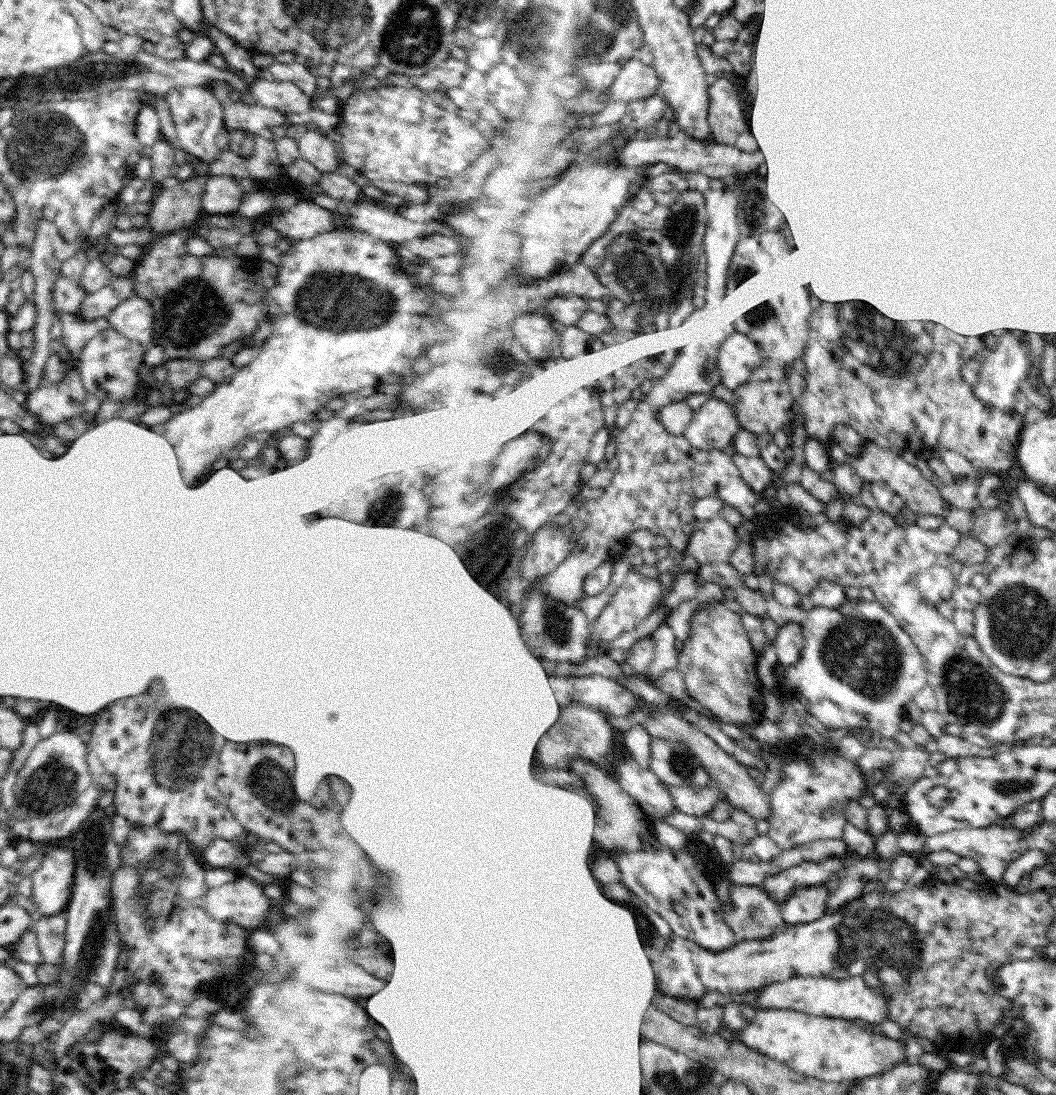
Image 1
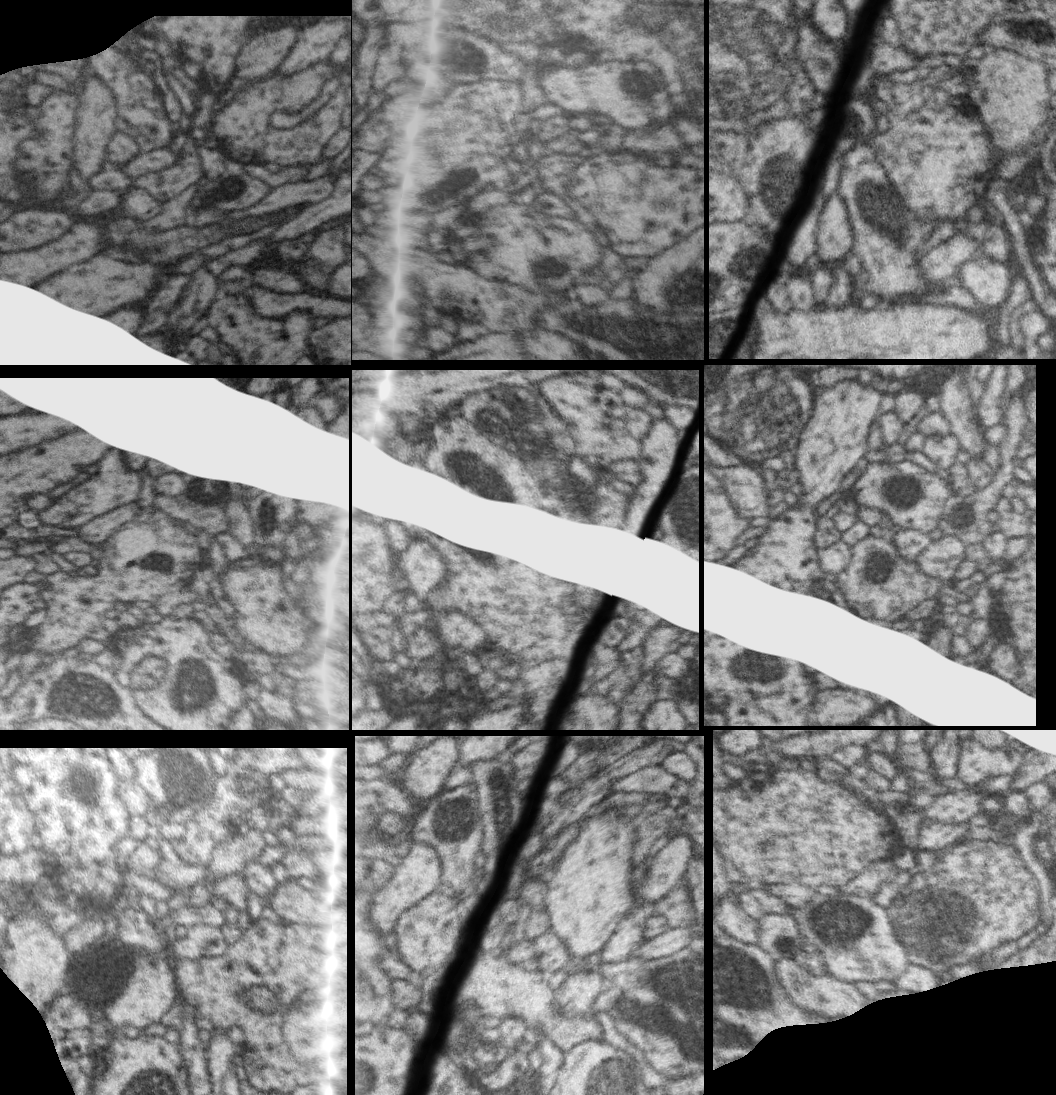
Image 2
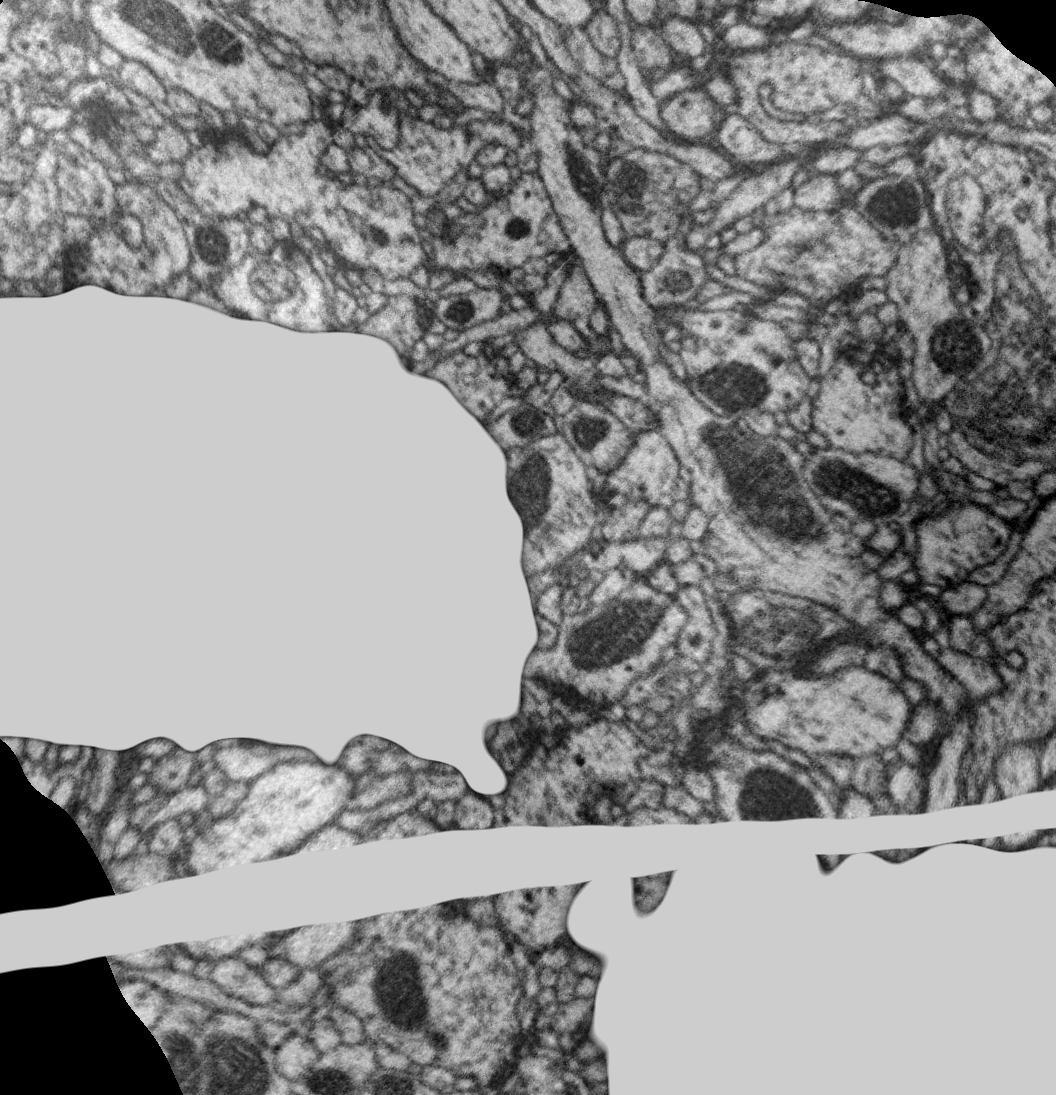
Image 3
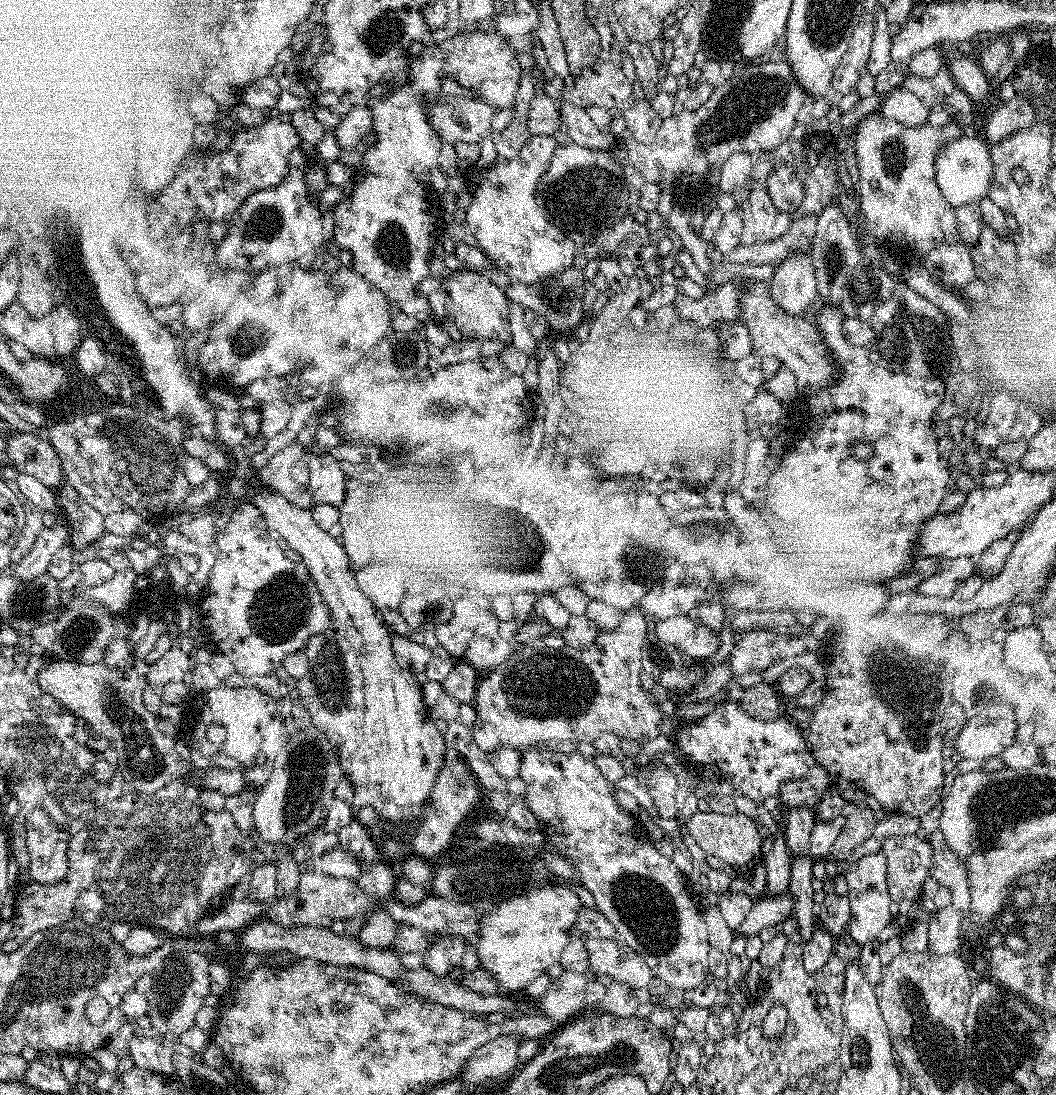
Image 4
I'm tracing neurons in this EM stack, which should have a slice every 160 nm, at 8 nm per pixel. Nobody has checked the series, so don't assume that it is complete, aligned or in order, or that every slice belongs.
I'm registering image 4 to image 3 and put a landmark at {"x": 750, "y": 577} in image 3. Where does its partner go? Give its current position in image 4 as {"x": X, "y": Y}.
{"x": 435, "y": 751}

